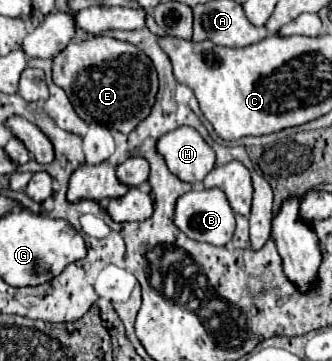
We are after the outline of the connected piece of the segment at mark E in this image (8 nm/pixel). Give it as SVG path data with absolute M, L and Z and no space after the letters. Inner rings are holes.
M90 37L80 43L68 43L54 59L52 79L66 91L80 119L120 133L130 133L150 113L158 91L156 69L148 55L112 37Z

